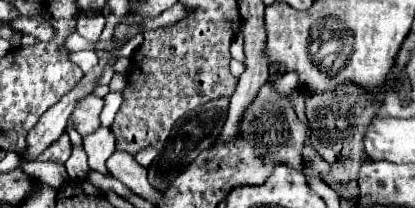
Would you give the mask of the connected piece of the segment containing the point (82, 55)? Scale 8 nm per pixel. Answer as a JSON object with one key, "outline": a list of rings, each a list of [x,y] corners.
{"outline":[[[78,51],[78,53],[72,53],[72,61],[86,73],[98,63],[98,55],[94,51]]]}

